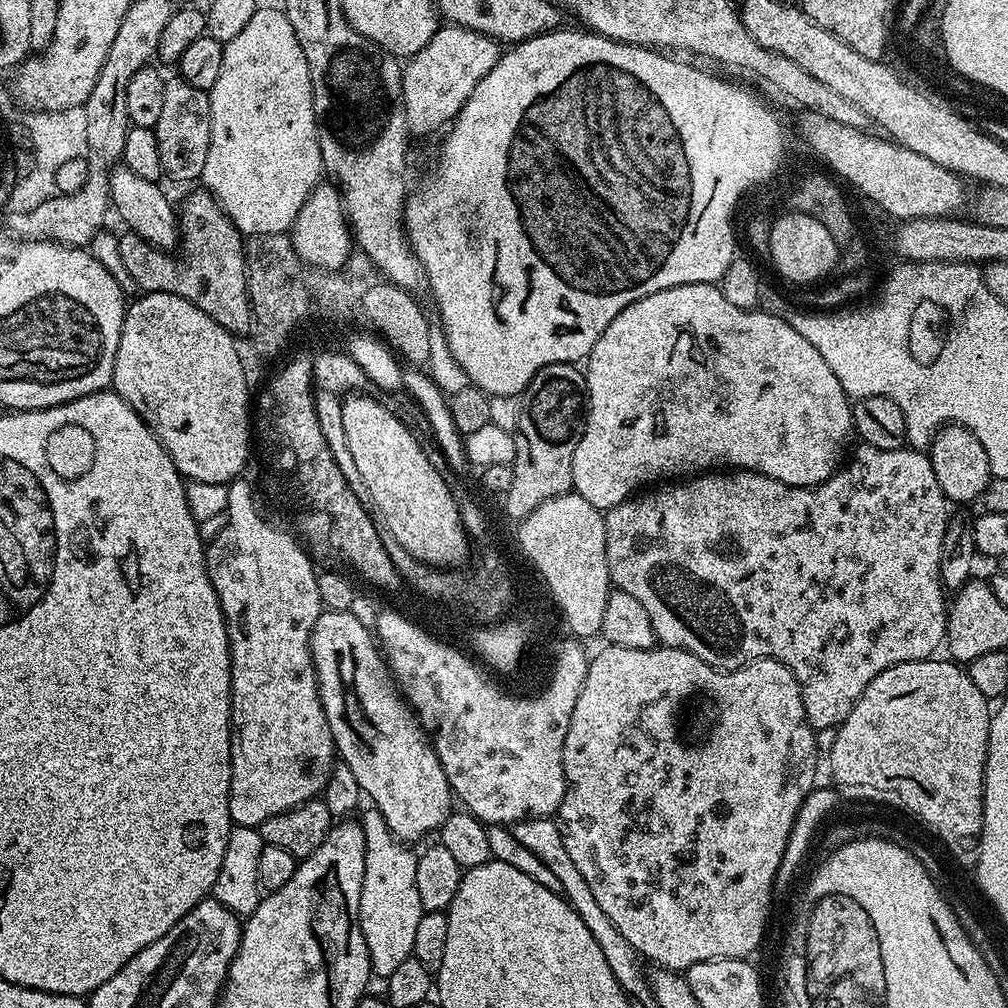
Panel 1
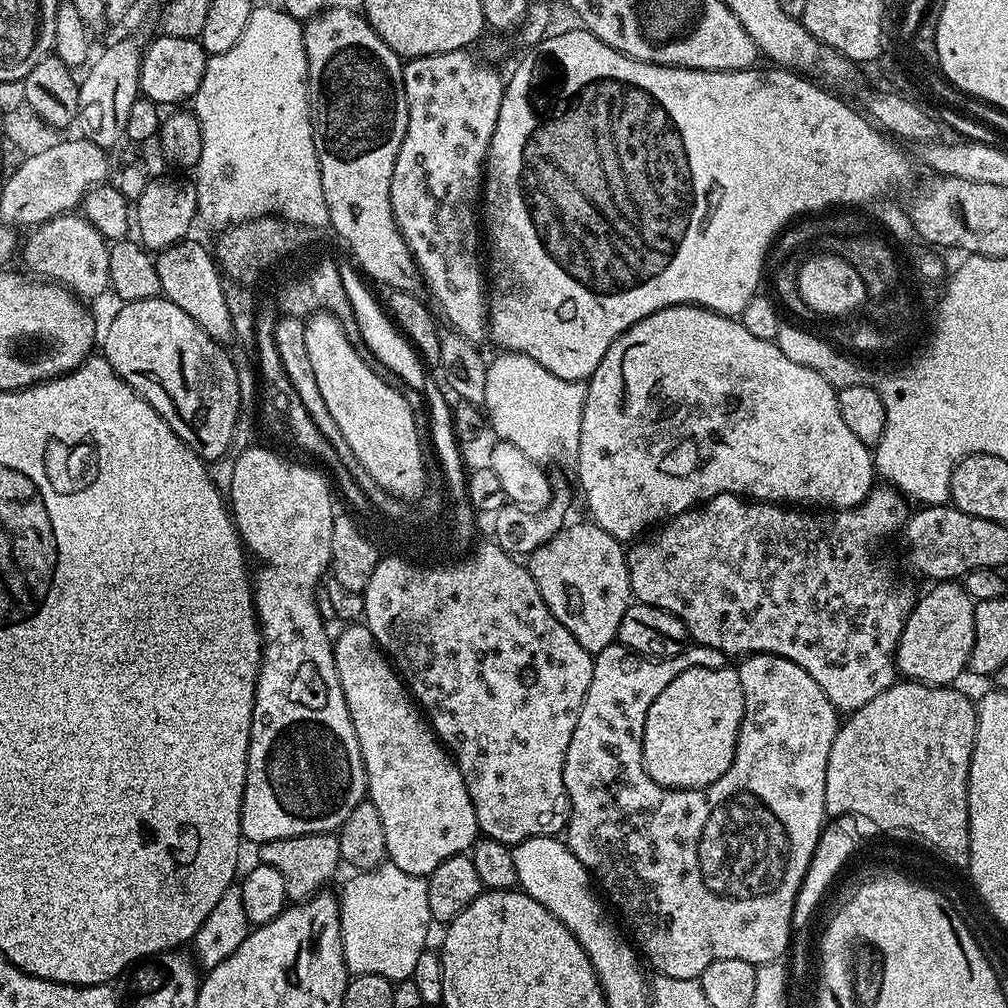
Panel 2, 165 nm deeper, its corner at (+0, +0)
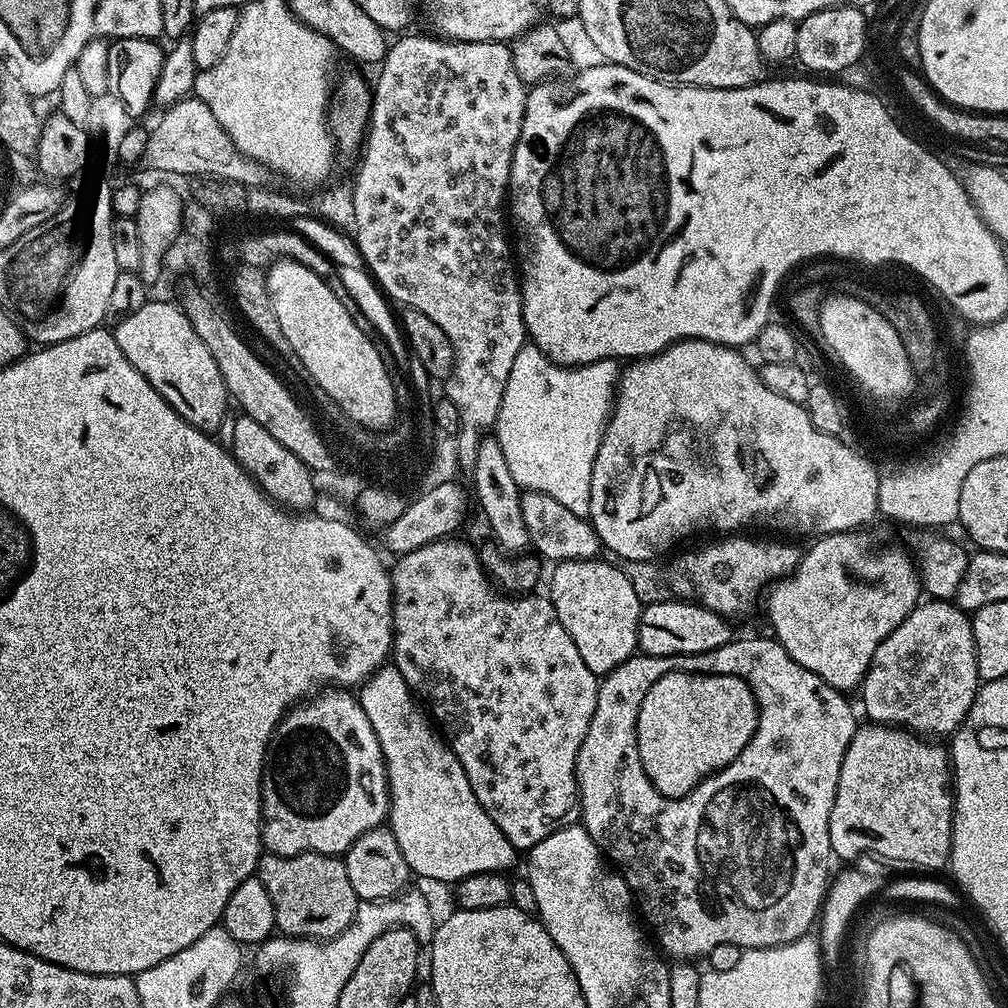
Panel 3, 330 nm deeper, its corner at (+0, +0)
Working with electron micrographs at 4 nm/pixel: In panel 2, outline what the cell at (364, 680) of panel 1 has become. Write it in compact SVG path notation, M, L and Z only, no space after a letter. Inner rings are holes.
M352 622L344 627L346 628L341 630L340 637L338 635L335 637L332 653L334 654L334 662L338 670L338 682L342 682L342 694L346 698L346 706L350 710L350 720L354 722L354 732L358 734L358 744L362 750L364 769L368 775L368 791L366 796L370 803L378 810L378 818L382 818L382 830L386 830L387 859L394 866L398 866L398 870L406 870L406 874L414 874L415 876L427 878L434 869L442 866L442 862L446 862L446 858L467 853L476 844L481 831L478 826L478 818L474 814L474 802L466 790L466 782L458 770L456 761L452 759L448 749L441 744L439 736L432 731L431 723L426 722L421 709L418 707L416 701L412 699L404 681L400 679L384 649L380 647L379 642L374 638L374 634L370 634L367 624Z

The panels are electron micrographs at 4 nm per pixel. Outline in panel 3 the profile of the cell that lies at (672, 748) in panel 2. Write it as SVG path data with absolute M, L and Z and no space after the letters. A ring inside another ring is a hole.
M671 672L652 685L639 707L636 727L639 761L651 784L664 797L682 797L741 753L757 728L758 716L752 688L740 676Z

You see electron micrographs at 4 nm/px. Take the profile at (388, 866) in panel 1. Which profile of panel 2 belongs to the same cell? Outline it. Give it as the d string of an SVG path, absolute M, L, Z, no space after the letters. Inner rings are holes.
M391 862L380 864L376 868L357 871L338 892L340 902L340 929L342 930L342 950L346 958L346 966L352 976L362 974L378 974L393 982L410 980L414 974L414 966L418 966L418 958L429 947L428 927L434 921L430 914L430 894L428 881L423 876L406 874L406 870L398 870Z

